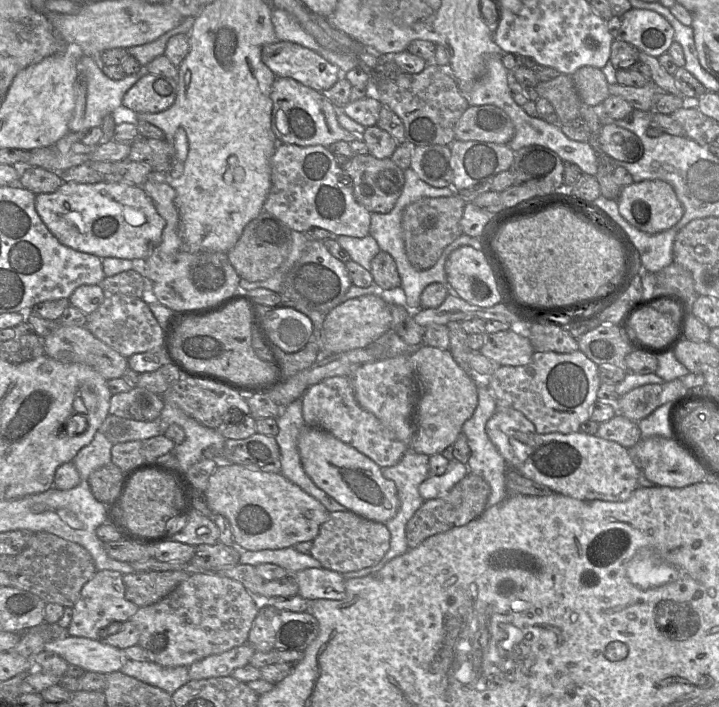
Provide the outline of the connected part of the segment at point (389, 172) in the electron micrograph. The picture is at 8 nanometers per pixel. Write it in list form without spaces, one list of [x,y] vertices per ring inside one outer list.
[[[371,154],[356,155],[349,159],[344,171],[352,181],[354,197],[369,212],[390,212],[402,193],[404,172],[390,158],[377,159]]]

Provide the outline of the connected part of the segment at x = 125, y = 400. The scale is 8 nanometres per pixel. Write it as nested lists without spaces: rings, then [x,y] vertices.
[[[135,386],[128,392],[111,396],[109,414],[137,421],[153,421],[163,406],[161,396]]]

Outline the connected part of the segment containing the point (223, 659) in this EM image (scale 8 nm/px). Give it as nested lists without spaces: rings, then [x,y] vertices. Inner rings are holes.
[[[246,642],[226,652],[210,655],[187,667],[189,679],[229,676],[235,669],[249,664],[254,653],[255,649]]]

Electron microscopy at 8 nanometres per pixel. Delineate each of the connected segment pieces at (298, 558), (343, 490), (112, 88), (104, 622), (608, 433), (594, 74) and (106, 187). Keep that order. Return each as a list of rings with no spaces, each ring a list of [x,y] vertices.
[[[294,547],[265,549],[260,551],[240,550],[240,563],[257,566],[261,563],[277,564],[289,574],[306,568],[322,568],[321,563],[310,554],[298,552]]]
[[[306,425],[298,436],[298,451],[306,474],[346,510],[384,524],[396,515],[400,500],[395,483],[383,476],[379,465],[354,447],[320,428]]]
[[[80,55],[77,61],[77,75],[82,73],[87,80],[87,101],[84,115],[84,130],[101,127],[105,116],[123,106],[125,93],[144,75],[148,74],[142,66],[137,74],[127,75],[122,80],[111,80],[102,72],[98,59]]]
[[[97,571],[82,588],[80,597],[72,607],[73,617],[69,628],[70,636],[99,640],[99,632],[112,622],[126,622],[139,607],[125,598],[123,575],[118,571]]]
[[[619,413],[610,420],[600,423],[596,435],[625,448],[633,448],[642,439],[638,422],[631,421]]]
[[[583,66],[572,74],[572,80],[583,104],[594,107],[610,95],[606,77],[601,69]]]
[[[63,182],[55,192],[36,194],[35,208],[61,244],[100,258],[146,259],[160,243],[165,227],[143,188],[125,182]]]

